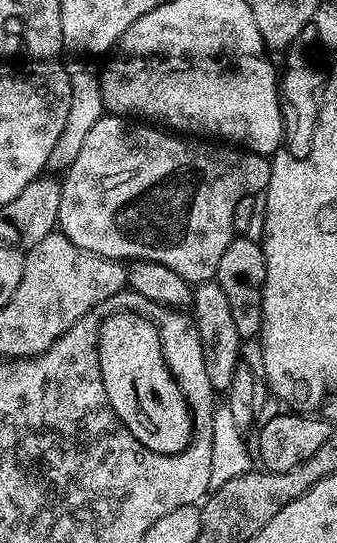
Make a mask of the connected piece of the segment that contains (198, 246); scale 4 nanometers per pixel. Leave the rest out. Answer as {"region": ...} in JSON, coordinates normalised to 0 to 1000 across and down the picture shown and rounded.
{"region":[[[329,210],[300,214],[291,225],[279,225],[279,232],[267,232],[267,247],[255,247],[255,254],[243,262],[243,276],[231,276],[231,291],[220,291],[220,298],[202,308],[199,317],[187,319],[178,341],[175,425],[187,427],[196,438],[208,438],[208,446],[220,446],[220,453],[231,453],[255,464],[276,464],[285,471],[309,471],[318,479],[359,483],[436,479],[445,486],[504,490],[504,497],[516,497],[516,505],[540,505],[540,512],[561,519],[626,517],[647,497],[647,481],[656,479],[659,466],[703,433],[694,424],[694,379],[706,379],[706,372],[718,372],[718,365],[760,361],[795,344],[807,297],[798,289],[769,287],[760,280],[715,276],[700,269],[650,273],[641,262],[579,265],[570,258],[579,256],[537,254],[507,241],[478,239],[439,225],[395,225],[365,214]]]}

